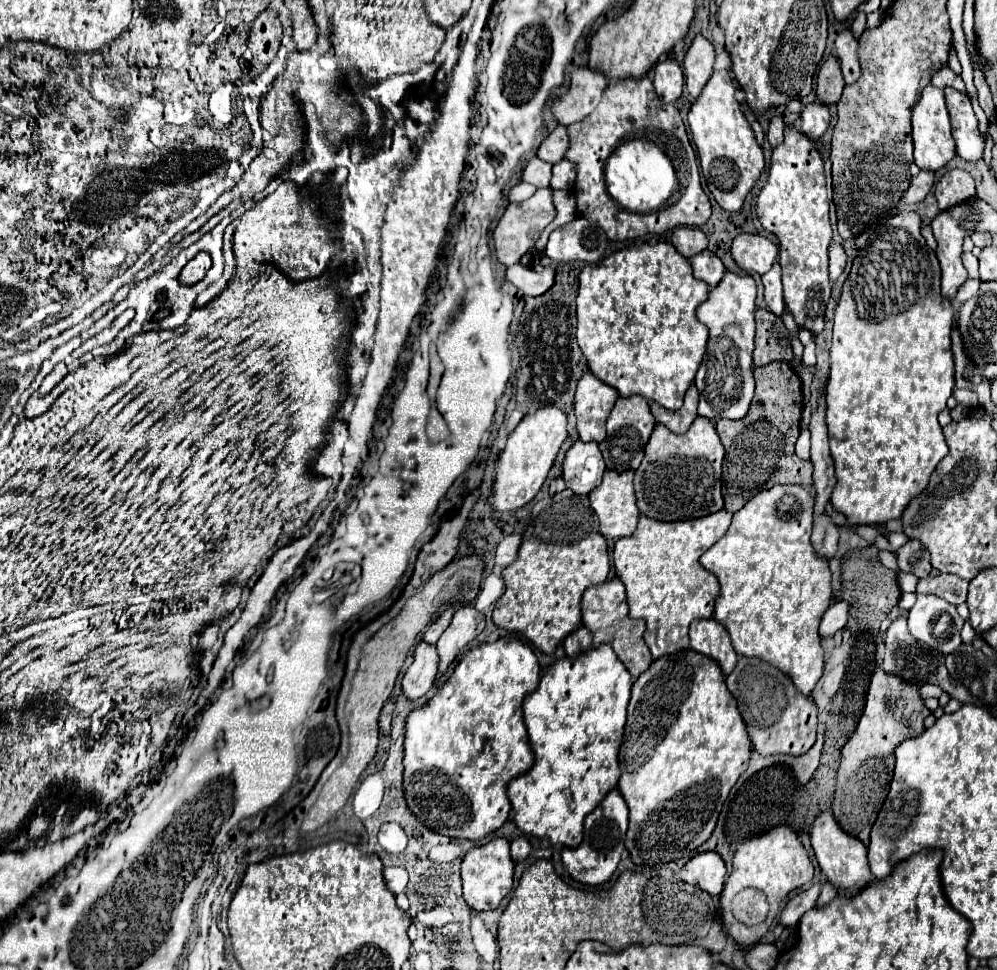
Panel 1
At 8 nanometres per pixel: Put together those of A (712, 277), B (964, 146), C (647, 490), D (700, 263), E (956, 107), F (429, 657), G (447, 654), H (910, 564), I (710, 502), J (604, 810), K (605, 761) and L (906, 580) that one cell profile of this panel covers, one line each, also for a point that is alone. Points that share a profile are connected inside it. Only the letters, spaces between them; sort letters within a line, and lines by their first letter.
A D
B E
C I
F
G
H
J
K
L

